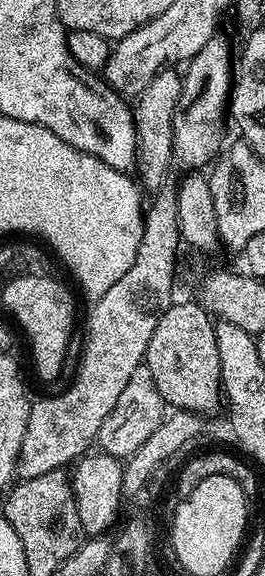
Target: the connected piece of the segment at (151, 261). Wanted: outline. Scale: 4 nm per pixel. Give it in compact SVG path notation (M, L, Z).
M163 188L153 198L154 207L145 211L142 220L142 243L140 248L136 248L136 260L132 260L132 268L128 268L128 272L124 272L124 276L120 276L120 280L116 280L116 284L112 284L112 288L108 288L108 292L104 292L104 296L97 298L91 305L94 307L86 318L86 339L82 342L78 371L75 372L70 387L55 398L42 398L39 402L37 399L30 407L28 428L24 428L24 444L20 444L16 467L19 479L44 476L44 472L69 467L83 457L95 445L100 424L104 424L108 412L116 408L116 400L120 400L120 392L124 392L132 372L143 365L148 340L152 340L152 332L156 332L160 316L171 306L175 297L174 269L178 266L178 246L183 245L177 193L173 189Z

